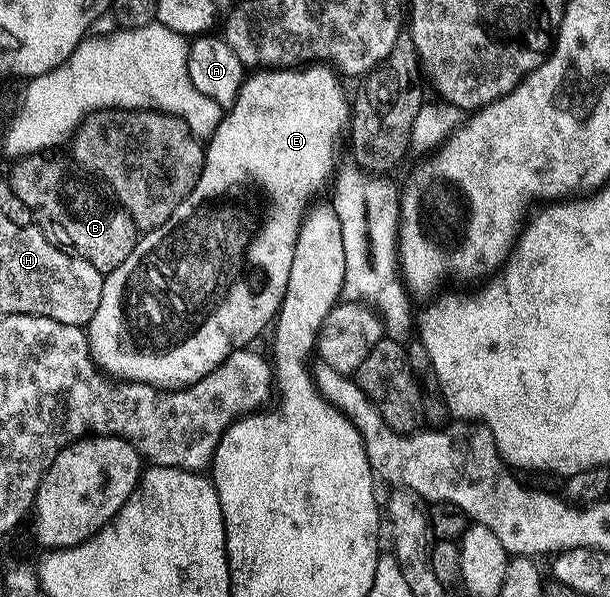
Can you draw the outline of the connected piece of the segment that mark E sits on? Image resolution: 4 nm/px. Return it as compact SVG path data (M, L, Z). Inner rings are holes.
M309 66L306 68L290 68L288 70L269 70L268 72L253 72L246 77L241 85L239 96L235 104L224 111L219 128L208 139L205 146L205 163L201 169L199 180L195 188L177 205L175 220L155 226L152 230L144 231L138 237L135 248L123 264L105 274L103 296L99 300L99 308L95 316L89 321L87 330L103 341L109 342L113 349L113 362L117 366L129 366L129 372L134 383L148 383L162 387L162 382L170 382L173 388L190 386L192 382L203 380L227 356L235 350L244 350L250 345L252 338L257 338L265 329L270 329L274 321L273 309L279 305L279 300L285 298L284 277L289 273L291 247L297 242L297 233L301 227L301 219L306 213L306 203L303 200L312 199L313 193L309 190L309 182L317 178L325 178L325 170L329 170L329 138L333 138L333 130L337 130L337 112L343 109L343 103L337 99L333 89L337 86L338 75L325 66Z

